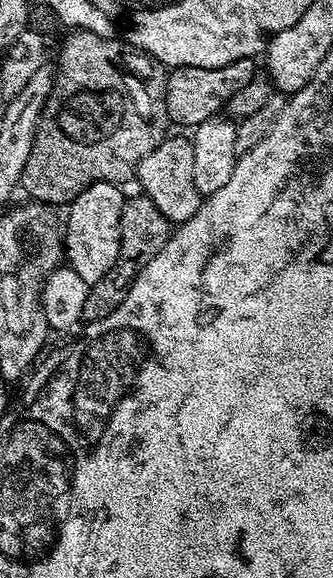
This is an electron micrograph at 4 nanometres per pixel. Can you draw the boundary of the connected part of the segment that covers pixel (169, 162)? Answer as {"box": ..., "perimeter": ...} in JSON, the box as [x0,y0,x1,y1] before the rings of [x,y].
{"box":[135,135,203,226],"perimeter":[[[170,135],[159,146],[155,146],[155,150],[151,150],[143,162],[139,162],[135,173],[136,183],[141,183],[140,191],[151,198],[155,206],[159,206],[159,214],[163,214],[163,218],[167,218],[173,226],[187,223],[203,203],[203,195],[195,188],[192,150],[192,139],[185,137],[184,140],[181,136]]]}

